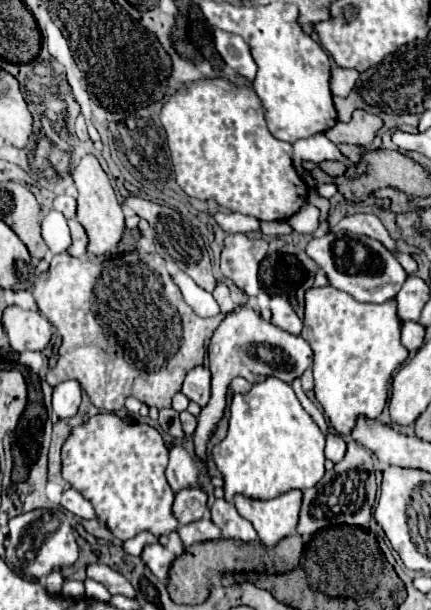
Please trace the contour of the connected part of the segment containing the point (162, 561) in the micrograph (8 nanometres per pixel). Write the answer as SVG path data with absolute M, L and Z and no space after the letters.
M148 544L148 546L144 546L140 558L142 558L142 562L144 562L162 582L166 582L168 566L170 566L170 562L176 558L176 554L172 554L170 550L166 550L162 544Z

